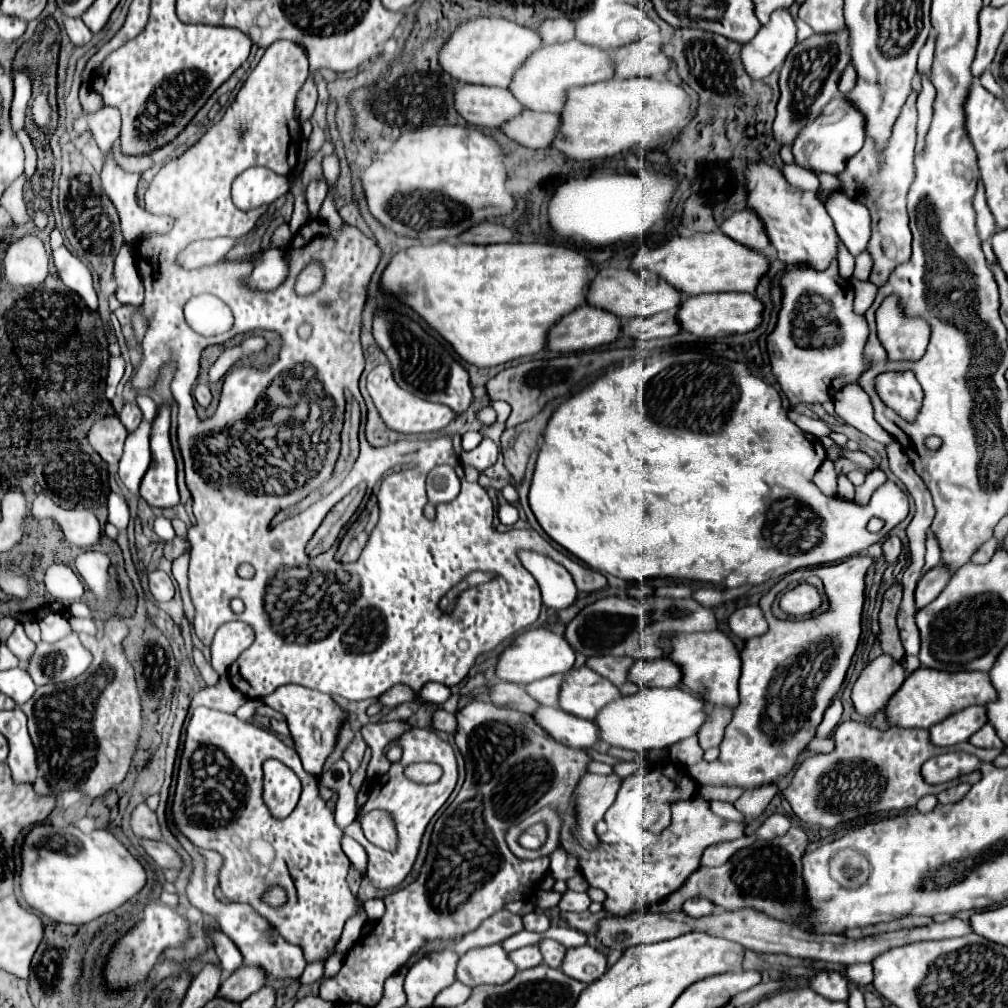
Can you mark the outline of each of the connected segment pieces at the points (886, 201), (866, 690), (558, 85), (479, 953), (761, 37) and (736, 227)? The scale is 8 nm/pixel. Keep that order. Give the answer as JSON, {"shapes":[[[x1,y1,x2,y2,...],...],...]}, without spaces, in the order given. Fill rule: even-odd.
{"shapes":[[[916,93,908,97,898,121,894,123,892,137,888,141,888,147,884,149,886,153,884,165,882,167,878,165,878,151,874,149,874,145,870,145,870,141,866,141,860,153,848,161,844,173,840,175,840,179,844,181,844,193,850,199,864,201,872,213,872,237,868,243,868,251,874,259,874,269,870,281,878,287,886,283,894,267,908,261,912,255,910,247,912,233,908,227,906,195,914,181,914,145,916,145],[862,185,866,187,864,193,860,193]],[[878,655,870,661,852,687,852,701,862,717,870,717,882,711,886,701,898,691,906,671,900,661,890,655]],[[572,39,566,43,556,43,556,45,546,45,546,47,536,49,516,69,514,79,508,85,508,89,522,103,524,109,560,113,562,105,564,105,564,93,568,87,606,81,612,77,614,77,614,71,610,65,610,53,608,51,594,49,592,45,582,45,580,41]],[[500,945,470,949,456,965,456,981,468,987,502,985,514,977,514,963]],[[788,9,772,13,770,23,742,45,740,59,744,71,752,79,764,79,774,69,780,69,790,49,796,45,796,25]],[[742,209,742,211,734,213,732,217,728,217,720,225,720,231,726,237,730,237,732,241,736,241,748,249,754,249,758,253,764,253,770,247,768,235,764,233,764,225,756,217,756,213,752,213,750,209]]]}

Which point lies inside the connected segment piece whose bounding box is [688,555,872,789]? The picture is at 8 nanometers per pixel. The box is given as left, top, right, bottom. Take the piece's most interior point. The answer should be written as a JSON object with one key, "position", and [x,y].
{"position":[789,676]}

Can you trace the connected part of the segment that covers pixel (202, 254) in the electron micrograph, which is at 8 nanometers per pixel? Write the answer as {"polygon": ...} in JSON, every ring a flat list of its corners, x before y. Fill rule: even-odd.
{"polygon":[[218,237,212,241,194,241,178,255,178,263,182,269,198,269,204,265,212,265,220,261,226,251,234,247,236,239,232,237]]}

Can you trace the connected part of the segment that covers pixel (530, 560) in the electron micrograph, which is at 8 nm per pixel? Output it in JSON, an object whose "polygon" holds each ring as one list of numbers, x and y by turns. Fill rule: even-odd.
{"polygon":[[522,551,520,561,538,581,542,599,548,607,560,609,560,607,570,607,574,603,576,585,570,573,562,565,558,565,550,557,544,557,540,553,530,553,530,551]]}

